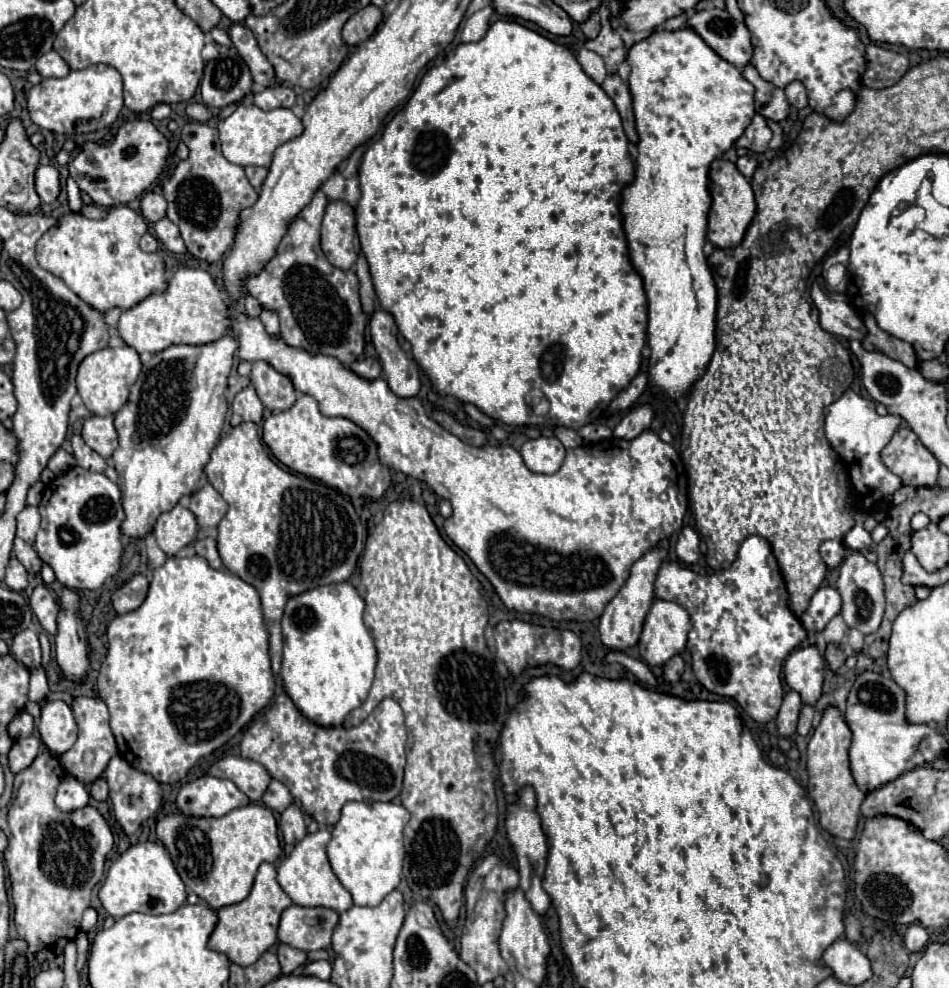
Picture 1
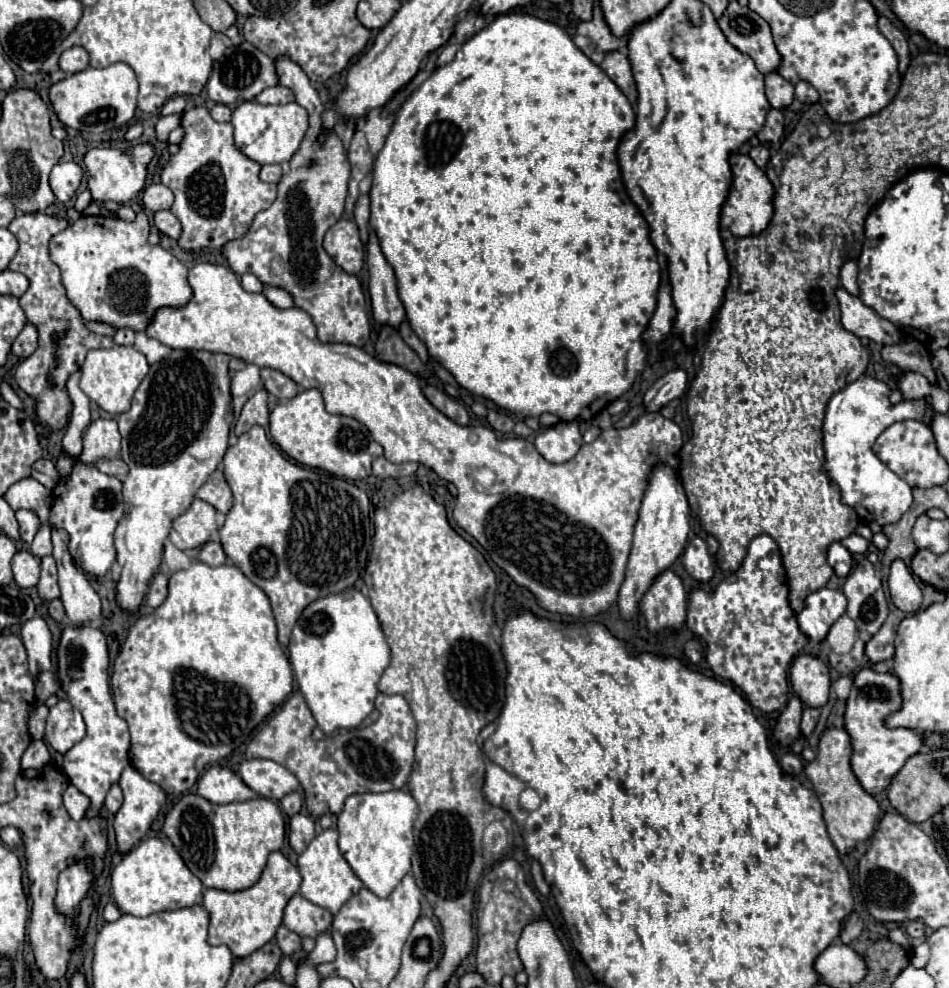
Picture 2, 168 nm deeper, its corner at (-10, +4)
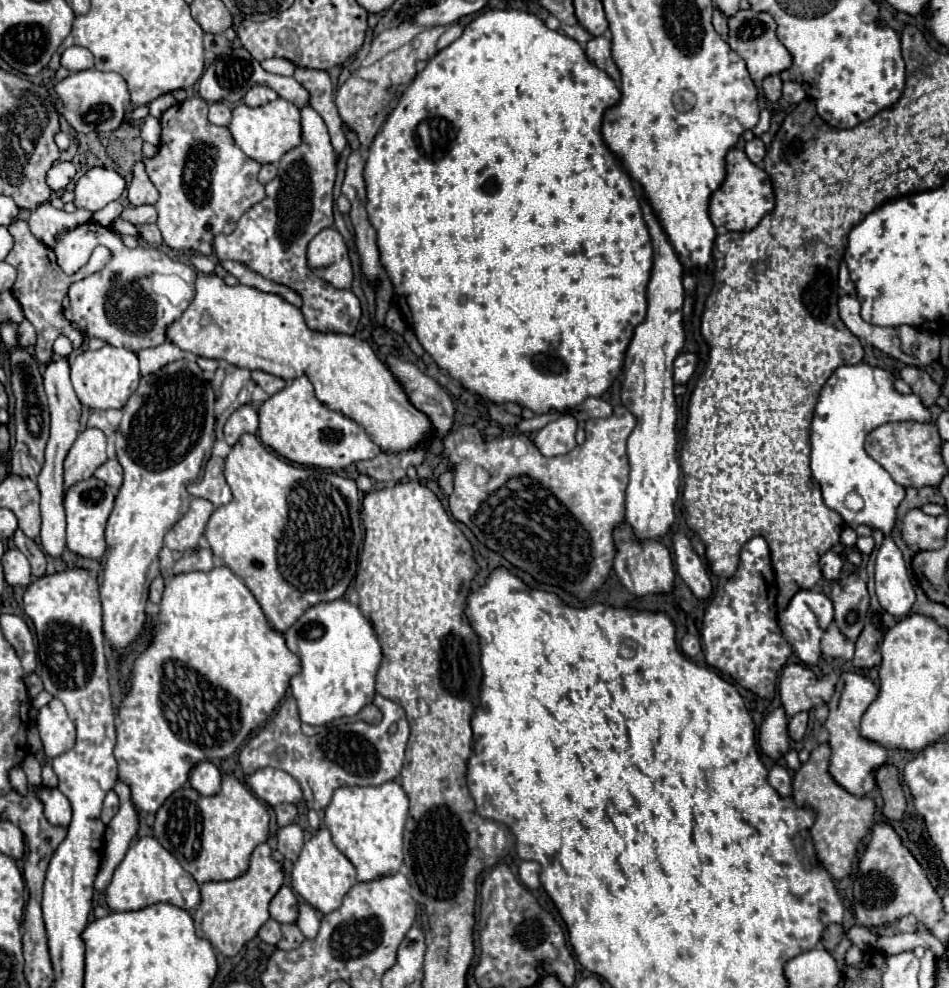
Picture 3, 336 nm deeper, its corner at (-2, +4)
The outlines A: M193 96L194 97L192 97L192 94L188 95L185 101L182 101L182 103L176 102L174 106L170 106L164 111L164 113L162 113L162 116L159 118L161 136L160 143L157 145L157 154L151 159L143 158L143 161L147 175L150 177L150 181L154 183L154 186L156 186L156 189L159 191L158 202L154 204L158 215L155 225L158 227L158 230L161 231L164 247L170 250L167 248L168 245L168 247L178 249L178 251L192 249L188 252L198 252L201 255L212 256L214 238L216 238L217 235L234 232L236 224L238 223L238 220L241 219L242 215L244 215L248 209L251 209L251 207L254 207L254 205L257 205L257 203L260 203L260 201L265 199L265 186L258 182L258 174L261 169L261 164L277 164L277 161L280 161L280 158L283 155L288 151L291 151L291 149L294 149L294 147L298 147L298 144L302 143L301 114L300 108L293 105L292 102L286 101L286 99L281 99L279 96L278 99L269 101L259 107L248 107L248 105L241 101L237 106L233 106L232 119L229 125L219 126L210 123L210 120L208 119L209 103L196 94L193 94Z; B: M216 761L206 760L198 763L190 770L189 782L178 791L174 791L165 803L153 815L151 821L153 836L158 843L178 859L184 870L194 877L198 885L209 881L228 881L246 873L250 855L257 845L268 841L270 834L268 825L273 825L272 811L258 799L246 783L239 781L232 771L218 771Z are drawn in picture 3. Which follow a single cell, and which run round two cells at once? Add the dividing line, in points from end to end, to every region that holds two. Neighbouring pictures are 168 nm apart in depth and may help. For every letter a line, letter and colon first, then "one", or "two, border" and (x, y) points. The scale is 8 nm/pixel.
A: two, border (227, 125), (227, 129), (235, 144), (243, 152), (261, 163)
B: two, border (223, 772), (221, 774), (220, 787), (213, 794), (201, 794), (187, 783)

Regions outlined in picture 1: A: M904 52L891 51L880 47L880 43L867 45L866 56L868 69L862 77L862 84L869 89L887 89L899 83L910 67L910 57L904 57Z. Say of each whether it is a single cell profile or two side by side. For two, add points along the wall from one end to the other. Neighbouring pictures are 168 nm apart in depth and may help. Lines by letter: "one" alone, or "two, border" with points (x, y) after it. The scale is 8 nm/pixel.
A: one

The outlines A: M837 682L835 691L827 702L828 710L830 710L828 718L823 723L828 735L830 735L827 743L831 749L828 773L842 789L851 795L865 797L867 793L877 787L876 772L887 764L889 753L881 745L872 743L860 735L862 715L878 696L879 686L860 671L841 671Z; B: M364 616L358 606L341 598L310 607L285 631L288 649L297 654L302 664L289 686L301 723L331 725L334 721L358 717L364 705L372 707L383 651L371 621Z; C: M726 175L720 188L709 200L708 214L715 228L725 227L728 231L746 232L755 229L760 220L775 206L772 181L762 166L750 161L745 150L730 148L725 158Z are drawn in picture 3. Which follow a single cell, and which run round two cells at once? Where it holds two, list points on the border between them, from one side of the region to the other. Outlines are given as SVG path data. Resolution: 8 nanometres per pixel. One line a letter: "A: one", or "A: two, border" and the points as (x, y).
A: one
B: one
C: one

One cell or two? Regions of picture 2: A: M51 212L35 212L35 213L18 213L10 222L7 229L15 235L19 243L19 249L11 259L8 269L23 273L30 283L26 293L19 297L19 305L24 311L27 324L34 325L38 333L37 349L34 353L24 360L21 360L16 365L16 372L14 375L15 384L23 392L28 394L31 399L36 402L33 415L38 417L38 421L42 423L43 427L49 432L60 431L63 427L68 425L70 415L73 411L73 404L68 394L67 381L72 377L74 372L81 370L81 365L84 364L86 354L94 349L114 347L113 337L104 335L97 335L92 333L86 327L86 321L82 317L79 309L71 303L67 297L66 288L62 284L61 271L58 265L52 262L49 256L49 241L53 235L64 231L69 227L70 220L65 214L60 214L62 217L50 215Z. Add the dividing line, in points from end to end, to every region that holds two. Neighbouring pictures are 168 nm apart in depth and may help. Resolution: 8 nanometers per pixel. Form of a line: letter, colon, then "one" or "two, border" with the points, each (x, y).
A: one

